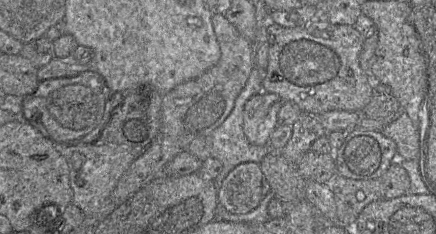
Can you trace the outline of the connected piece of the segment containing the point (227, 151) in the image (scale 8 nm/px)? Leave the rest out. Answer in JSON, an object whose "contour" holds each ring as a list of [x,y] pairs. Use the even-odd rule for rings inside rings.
{"contour":[[[253,67],[251,73],[248,77],[248,80],[239,93],[238,97],[234,102],[234,107],[228,117],[224,120],[224,122],[218,126],[211,133],[212,147],[210,156],[218,159],[222,163],[222,171],[221,173],[214,179],[214,184],[216,187],[216,193],[224,180],[224,178],[228,175],[228,173],[238,164],[245,162],[255,162],[260,163],[262,159],[270,153],[272,148],[269,143],[267,145],[253,145],[251,144],[245,134],[243,132],[243,110],[245,103],[255,94],[258,94],[262,91],[262,70],[257,67]]]}

